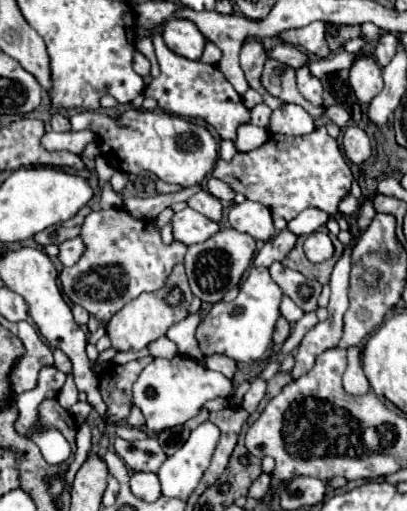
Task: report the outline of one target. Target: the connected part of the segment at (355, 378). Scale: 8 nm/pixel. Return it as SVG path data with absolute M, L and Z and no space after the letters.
M349 347L349 365L343 375L343 387L351 395L365 395L369 391L369 381L361 367L361 349Z

